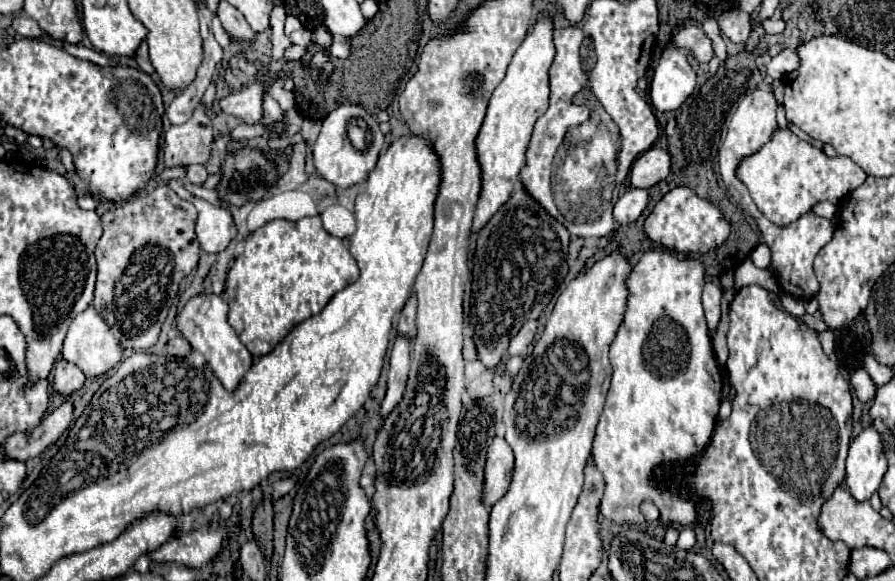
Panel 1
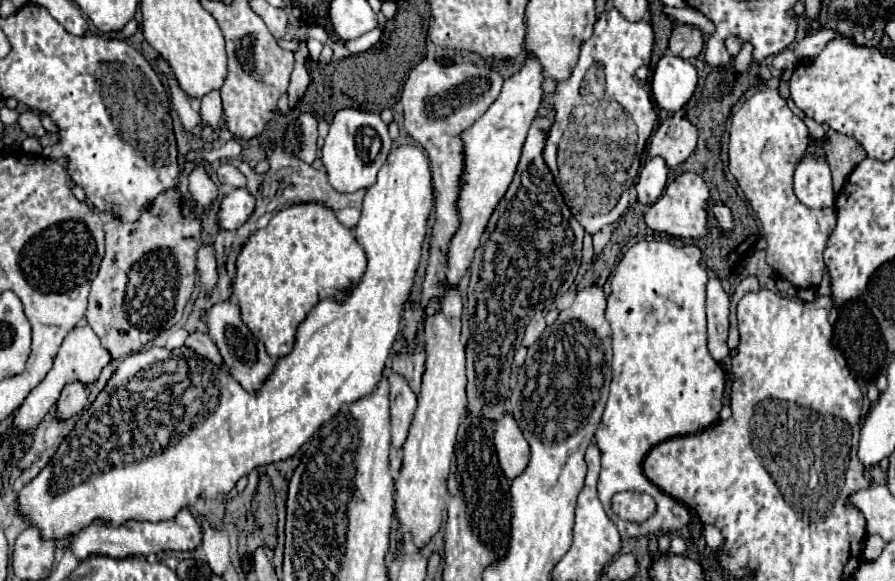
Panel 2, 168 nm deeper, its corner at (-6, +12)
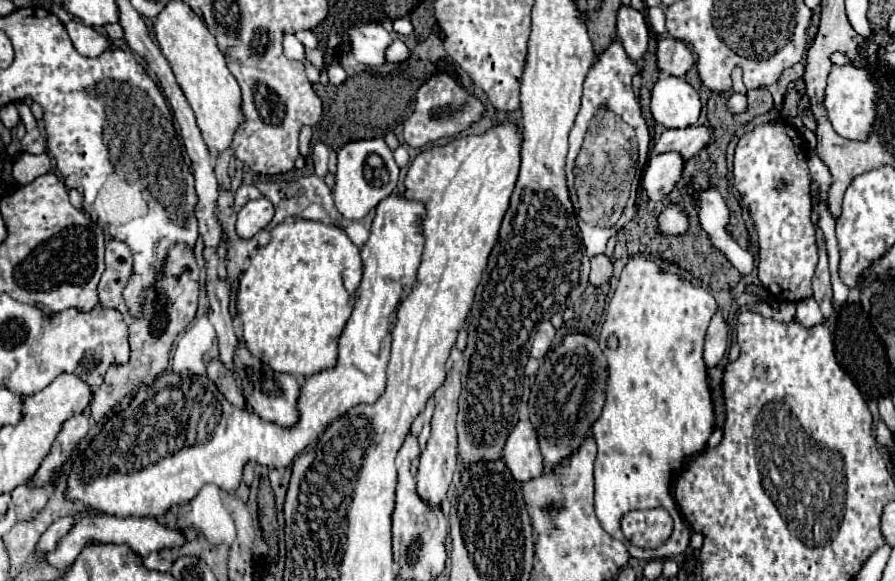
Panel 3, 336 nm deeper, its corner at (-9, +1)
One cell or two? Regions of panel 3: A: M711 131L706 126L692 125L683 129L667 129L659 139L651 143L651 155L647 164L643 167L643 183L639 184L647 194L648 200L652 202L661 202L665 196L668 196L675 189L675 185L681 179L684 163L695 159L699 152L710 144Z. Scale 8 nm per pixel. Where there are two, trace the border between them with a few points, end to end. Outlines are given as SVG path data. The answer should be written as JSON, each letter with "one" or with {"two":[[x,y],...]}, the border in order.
{"A":{"two":[[651,154],[675,152],[684,162]]}}

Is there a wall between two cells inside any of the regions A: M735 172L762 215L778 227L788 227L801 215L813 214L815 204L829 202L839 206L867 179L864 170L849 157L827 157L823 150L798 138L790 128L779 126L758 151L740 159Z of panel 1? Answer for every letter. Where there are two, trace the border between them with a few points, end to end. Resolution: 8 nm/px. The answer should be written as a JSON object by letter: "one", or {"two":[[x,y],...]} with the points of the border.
{"A":"one"}

